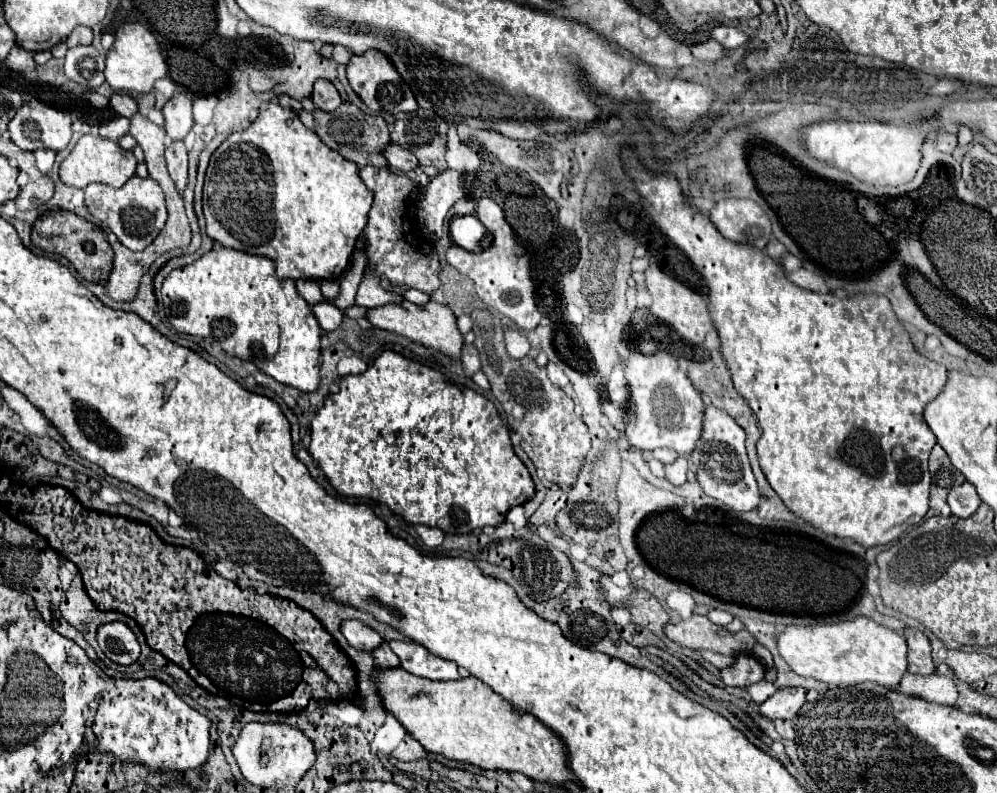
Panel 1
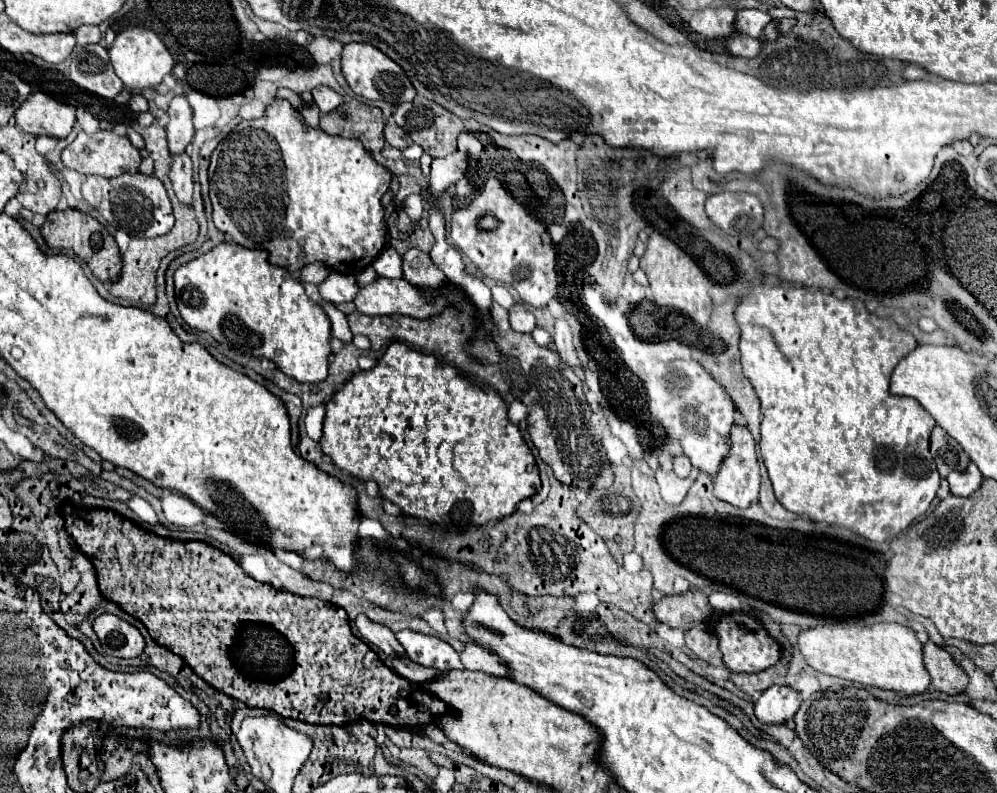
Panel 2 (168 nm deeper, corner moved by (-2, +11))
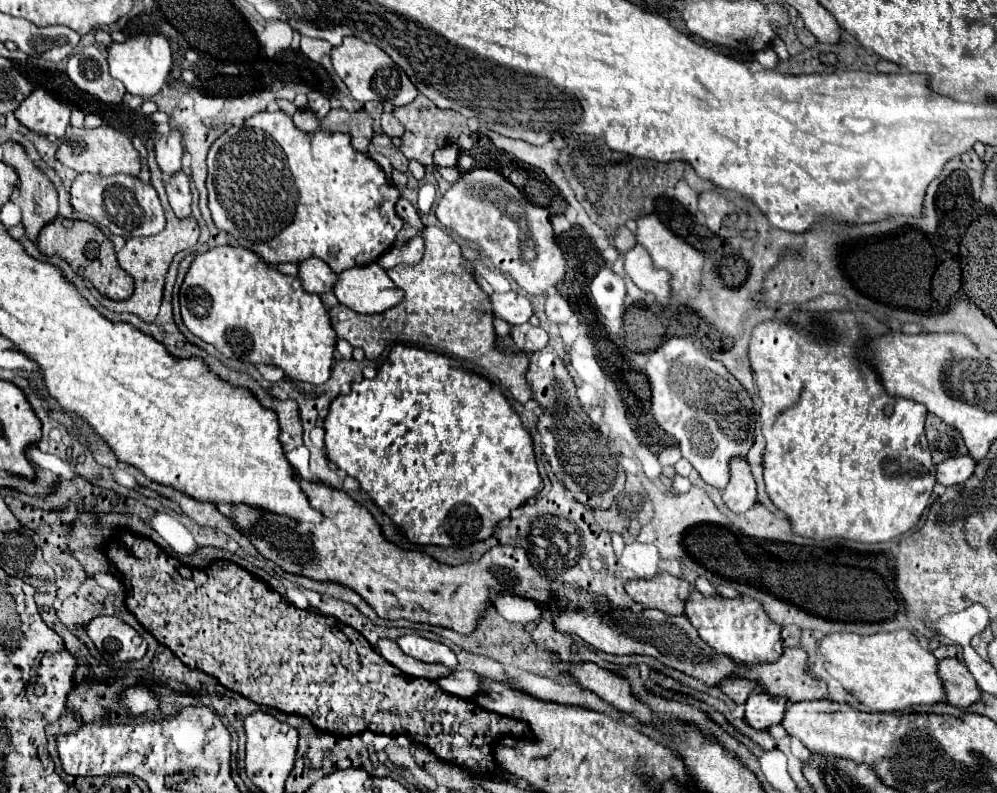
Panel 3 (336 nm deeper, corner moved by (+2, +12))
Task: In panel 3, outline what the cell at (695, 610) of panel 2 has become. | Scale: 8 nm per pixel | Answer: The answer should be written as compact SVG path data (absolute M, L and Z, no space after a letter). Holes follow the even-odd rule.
M660 572L650 580L630 580L624 584L624 590L634 602L640 602L644 608L658 608L670 616L676 616L684 614L684 602L690 592L690 582L668 572Z

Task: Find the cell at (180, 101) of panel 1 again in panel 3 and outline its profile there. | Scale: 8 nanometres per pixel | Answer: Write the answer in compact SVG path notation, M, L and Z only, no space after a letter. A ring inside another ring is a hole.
M172 130L166 136L160 136L154 148L156 148L156 162L162 174L172 176L180 172L180 158L182 158L184 146L182 146L182 134L178 130Z

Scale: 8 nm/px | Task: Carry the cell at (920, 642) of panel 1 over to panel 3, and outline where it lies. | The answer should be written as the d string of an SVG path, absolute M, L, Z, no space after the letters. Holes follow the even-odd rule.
M944 658L938 664L938 676L944 682L946 702L958 708L968 708L980 700L980 690L966 664L956 658Z

